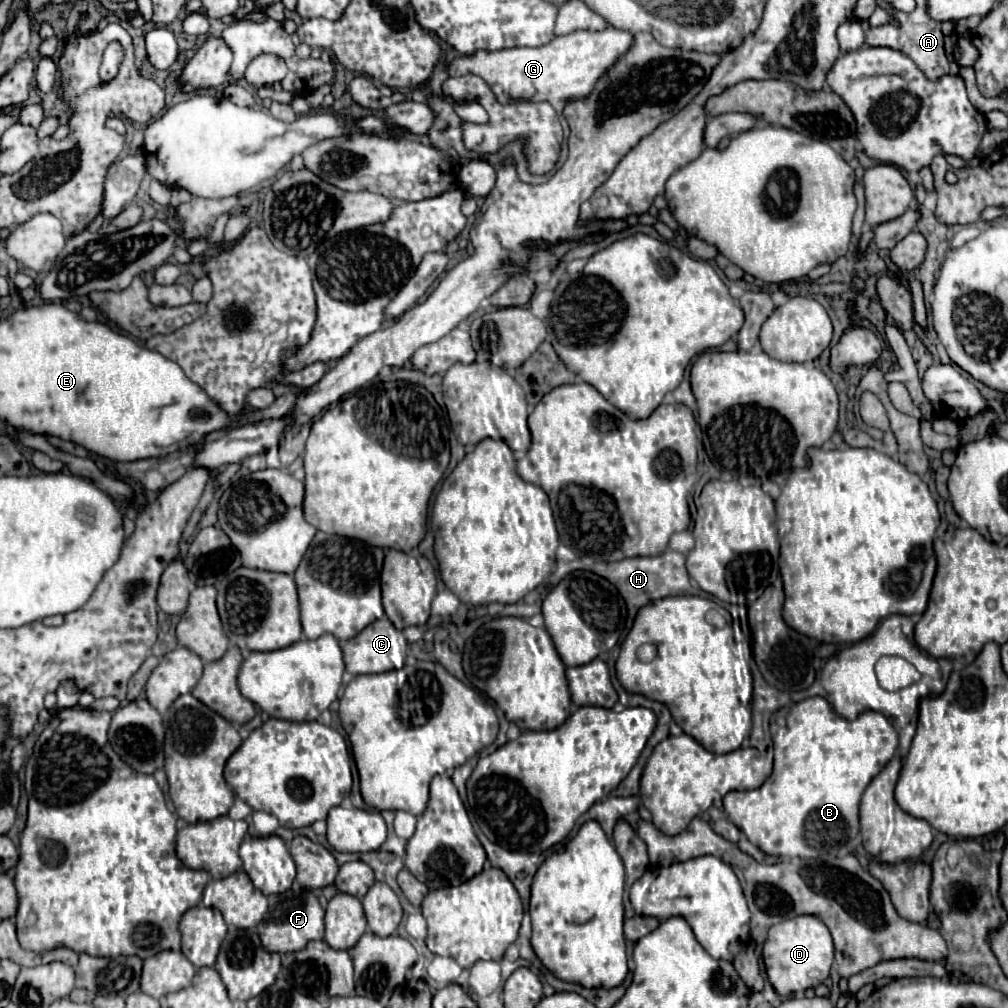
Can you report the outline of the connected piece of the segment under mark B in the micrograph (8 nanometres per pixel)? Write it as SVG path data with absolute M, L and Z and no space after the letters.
M813 696L776 712L770 721L770 733L774 748L771 776L761 788L725 794L726 817L751 844L771 856L817 858L821 852L839 854L859 834L859 802L863 790L895 754L895 728L879 712L863 712L855 720L845 720L831 710L825 698Z

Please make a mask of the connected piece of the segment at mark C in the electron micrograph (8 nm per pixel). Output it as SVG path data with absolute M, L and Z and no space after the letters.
M387 618L375 620L359 636L343 644L343 660L347 672L351 674L379 674L379 672L399 670L405 664L405 656L407 656L407 640Z

